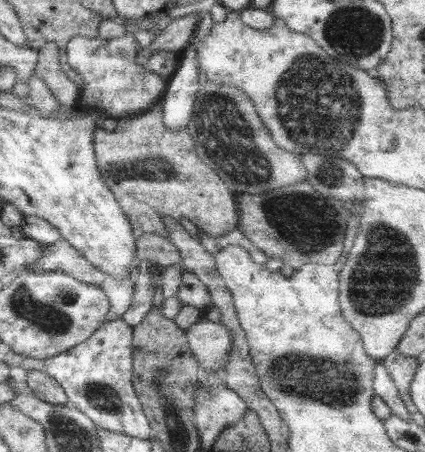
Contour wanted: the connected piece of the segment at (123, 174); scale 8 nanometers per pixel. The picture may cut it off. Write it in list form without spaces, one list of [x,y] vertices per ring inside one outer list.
[[[161,101],[153,104],[145,113],[118,119],[117,128],[111,132],[103,127],[96,128],[93,136],[96,165],[99,167],[101,180],[113,191],[122,213],[130,221],[136,240],[146,234],[166,238],[162,216],[170,216],[176,222],[180,222],[180,218],[186,218],[210,236],[220,236],[237,228],[240,214],[236,192],[230,191],[214,170],[197,157],[194,140],[186,129],[170,131],[165,126]]]

